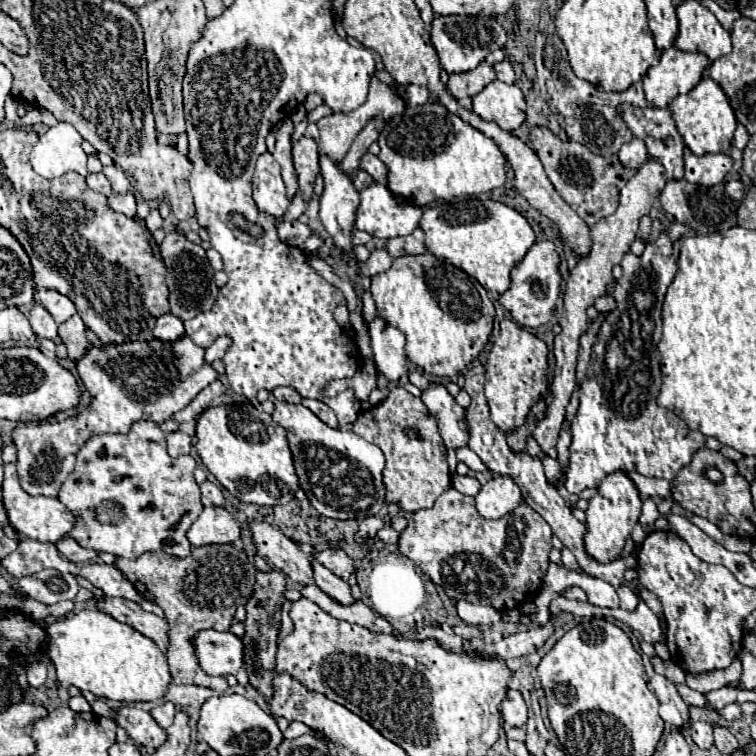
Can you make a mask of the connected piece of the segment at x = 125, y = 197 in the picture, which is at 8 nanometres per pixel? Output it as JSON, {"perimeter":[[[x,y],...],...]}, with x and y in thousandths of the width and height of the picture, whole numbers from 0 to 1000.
{"perimeter":[[[172,254],[143,259],[143,270],[146,270],[146,275],[151,280],[167,283],[169,288],[177,288],[180,286],[180,265],[177,265],[177,259]]]}

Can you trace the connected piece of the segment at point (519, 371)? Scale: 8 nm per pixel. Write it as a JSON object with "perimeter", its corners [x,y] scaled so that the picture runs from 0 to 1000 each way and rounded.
{"perimeter":[[[667,421],[661,426],[661,444],[653,450],[643,476],[643,508],[640,521],[648,540],[648,556],[667,571],[675,574],[696,558],[701,540],[712,526],[725,521],[725,458],[712,444],[701,442],[680,423]]]}

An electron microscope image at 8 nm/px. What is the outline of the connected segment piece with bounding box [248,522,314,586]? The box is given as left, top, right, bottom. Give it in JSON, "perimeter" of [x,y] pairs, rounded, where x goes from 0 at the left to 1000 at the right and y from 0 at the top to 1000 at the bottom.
{"perimeter":[[[333,690],[328,693],[333,704],[333,714],[344,735],[349,735],[362,751],[373,754],[381,765],[397,772],[413,772],[413,743],[397,728],[392,717],[378,712],[365,696],[360,698],[352,690]]]}

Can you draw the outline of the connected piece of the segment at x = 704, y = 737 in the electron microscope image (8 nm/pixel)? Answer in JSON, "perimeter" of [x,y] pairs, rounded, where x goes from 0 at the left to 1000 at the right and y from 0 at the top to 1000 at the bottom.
{"perimeter":[[[918,955],[913,960],[913,971],[915,971],[915,979],[921,981],[923,989],[939,989],[944,984],[942,960],[937,955]]]}

